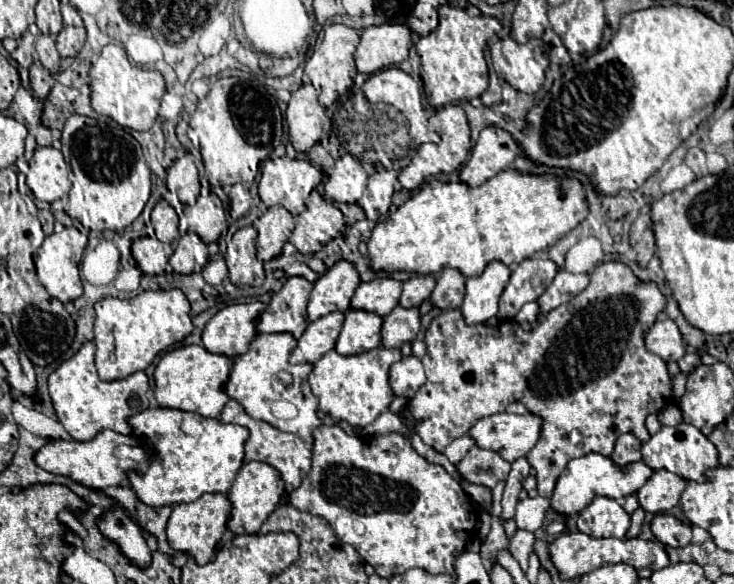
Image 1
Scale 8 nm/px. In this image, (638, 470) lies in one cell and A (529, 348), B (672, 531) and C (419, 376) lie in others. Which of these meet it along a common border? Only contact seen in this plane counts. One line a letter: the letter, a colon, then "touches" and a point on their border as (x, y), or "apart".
A: touches (569, 461)
B: apart
C: apart

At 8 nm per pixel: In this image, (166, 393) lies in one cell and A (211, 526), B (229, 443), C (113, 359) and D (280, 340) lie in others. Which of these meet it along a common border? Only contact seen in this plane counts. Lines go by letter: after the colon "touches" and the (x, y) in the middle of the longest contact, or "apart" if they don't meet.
A: apart
B: touches (188, 410)
C: touches (166, 350)
D: touches (227, 380)

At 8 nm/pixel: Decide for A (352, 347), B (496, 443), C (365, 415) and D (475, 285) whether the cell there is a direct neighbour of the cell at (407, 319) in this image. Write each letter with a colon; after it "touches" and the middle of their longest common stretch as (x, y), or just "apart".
A: touches (381, 331)
B: apart
C: touches (389, 347)
D: apart

